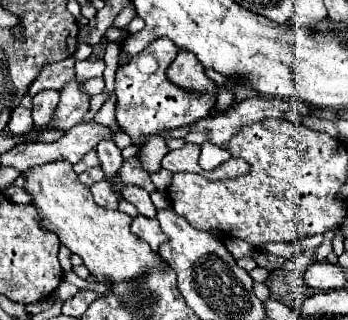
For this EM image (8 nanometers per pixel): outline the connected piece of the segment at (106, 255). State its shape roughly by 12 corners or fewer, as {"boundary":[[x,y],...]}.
{"boundary":[[72,163],[24,171],[42,229],[114,283],[162,265]]}

